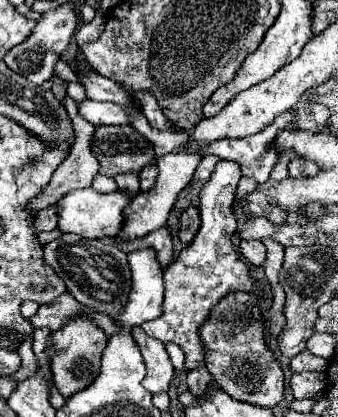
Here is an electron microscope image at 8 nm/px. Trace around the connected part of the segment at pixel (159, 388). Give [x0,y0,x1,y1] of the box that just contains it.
[133,328,173,392]

